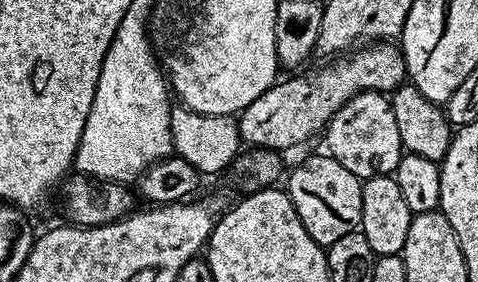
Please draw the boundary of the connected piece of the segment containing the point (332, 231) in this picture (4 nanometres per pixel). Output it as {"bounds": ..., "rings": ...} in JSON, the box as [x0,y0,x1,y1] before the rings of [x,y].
{"bounds":[284,153,362,248],"rings":[[[329,153],[314,154],[306,158],[284,182],[284,189],[290,195],[296,208],[296,216],[300,216],[300,224],[323,248],[328,248],[346,236],[348,232],[359,229],[362,225],[362,183],[344,164],[340,164]]]}

